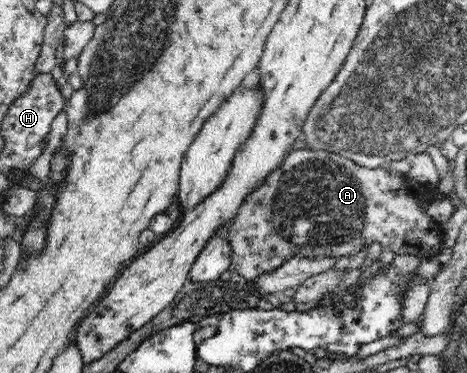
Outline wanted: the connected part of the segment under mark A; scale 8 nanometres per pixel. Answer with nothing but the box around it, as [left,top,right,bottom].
[225,149,442,281]

